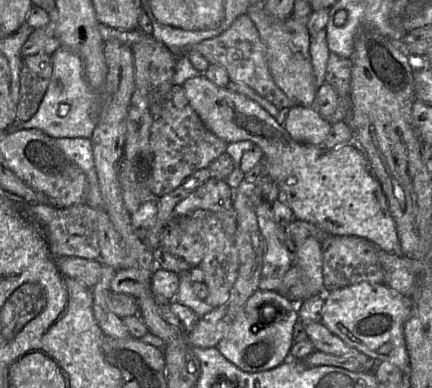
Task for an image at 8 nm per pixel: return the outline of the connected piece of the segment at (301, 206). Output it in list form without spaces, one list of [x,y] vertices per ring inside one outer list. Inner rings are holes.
[[[203,75],[186,80],[182,87],[192,109],[203,124],[228,144],[248,140],[258,145],[264,159],[274,168],[282,198],[291,208],[296,219],[310,222],[330,235],[358,236],[368,239],[378,248],[400,254],[399,238],[394,219],[380,183],[370,170],[365,153],[355,144],[346,143],[327,148],[294,140],[277,120],[248,97],[219,87]]]

